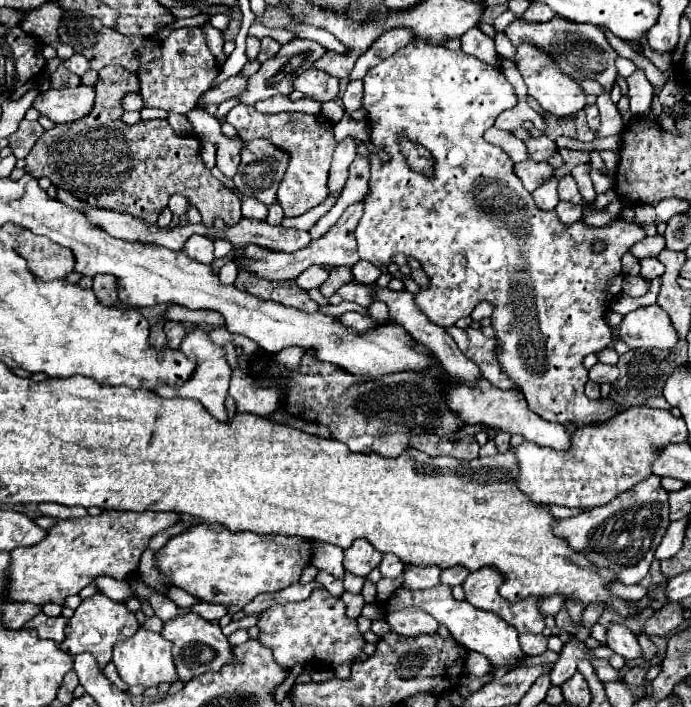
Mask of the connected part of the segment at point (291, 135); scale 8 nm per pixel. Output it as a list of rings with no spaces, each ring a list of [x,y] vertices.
[[[235,105],[227,113],[225,121],[233,125],[237,129],[237,135],[245,141],[267,137],[275,145],[291,153],[285,179],[281,181],[279,191],[277,191],[277,199],[279,199],[279,205],[283,207],[285,217],[303,215],[305,211],[309,211],[311,207],[327,199],[327,175],[329,175],[333,151],[337,147],[331,125],[321,125],[313,115],[305,115],[305,113],[265,115],[265,113],[255,111],[255,107],[243,107],[243,105]]]

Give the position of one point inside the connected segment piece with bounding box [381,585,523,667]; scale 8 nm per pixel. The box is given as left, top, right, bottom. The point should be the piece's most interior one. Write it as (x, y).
(481, 631)

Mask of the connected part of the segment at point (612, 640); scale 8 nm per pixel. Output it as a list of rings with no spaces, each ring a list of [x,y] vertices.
[[[609,623],[607,647],[611,647],[617,655],[623,655],[625,659],[637,659],[643,655],[635,633],[629,631],[623,623]]]

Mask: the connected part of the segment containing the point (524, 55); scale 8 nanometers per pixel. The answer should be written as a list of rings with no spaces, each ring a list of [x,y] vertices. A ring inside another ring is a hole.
[[[521,43],[515,51],[513,63],[517,65],[519,73],[523,75],[527,89],[529,89],[529,95],[533,99],[537,99],[537,103],[543,107],[543,111],[553,113],[557,117],[567,117],[567,115],[575,115],[577,111],[581,111],[585,107],[583,89],[575,83],[575,79],[571,79],[567,73],[561,71],[557,61],[549,53],[541,51],[539,47],[535,47],[531,43]]]

